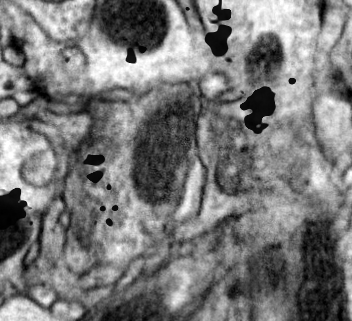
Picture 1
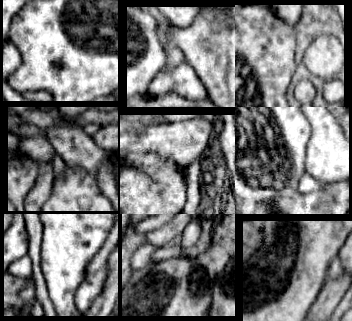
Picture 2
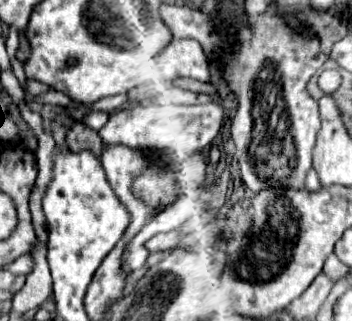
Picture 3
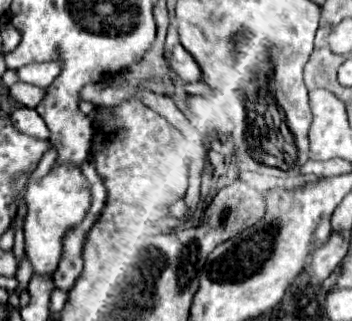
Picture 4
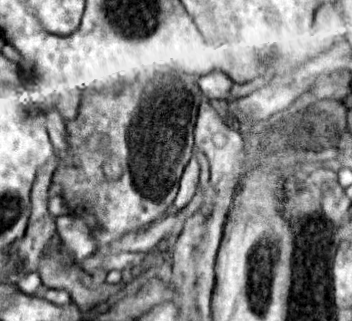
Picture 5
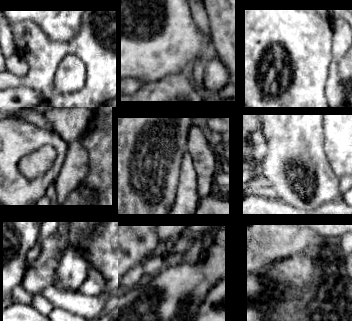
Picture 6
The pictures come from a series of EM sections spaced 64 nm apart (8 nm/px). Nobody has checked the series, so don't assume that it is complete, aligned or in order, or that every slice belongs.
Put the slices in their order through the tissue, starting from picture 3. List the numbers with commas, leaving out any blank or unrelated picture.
3, 2, 4, 6, 1, 5

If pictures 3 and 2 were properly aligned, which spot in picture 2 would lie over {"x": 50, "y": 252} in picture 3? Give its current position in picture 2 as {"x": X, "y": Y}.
{"x": 43, "y": 254}

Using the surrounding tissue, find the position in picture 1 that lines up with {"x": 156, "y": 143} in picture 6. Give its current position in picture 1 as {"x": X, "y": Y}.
{"x": 165, "y": 134}

